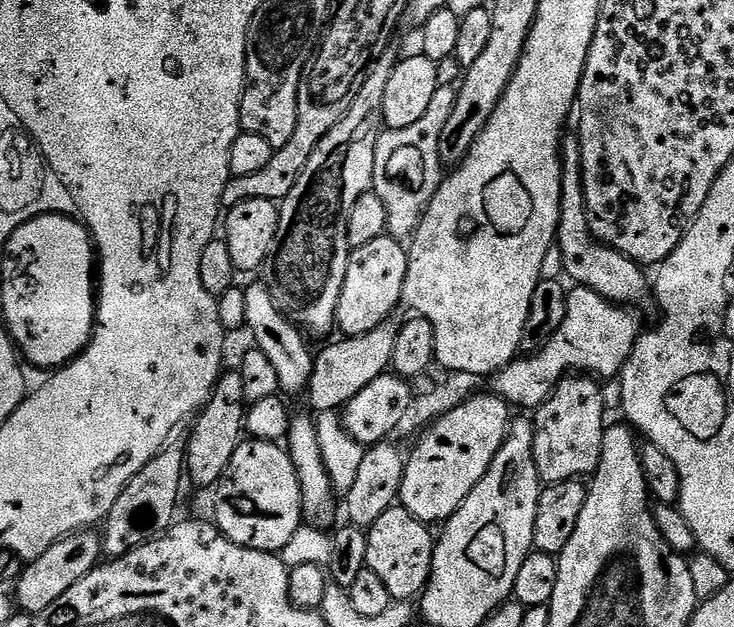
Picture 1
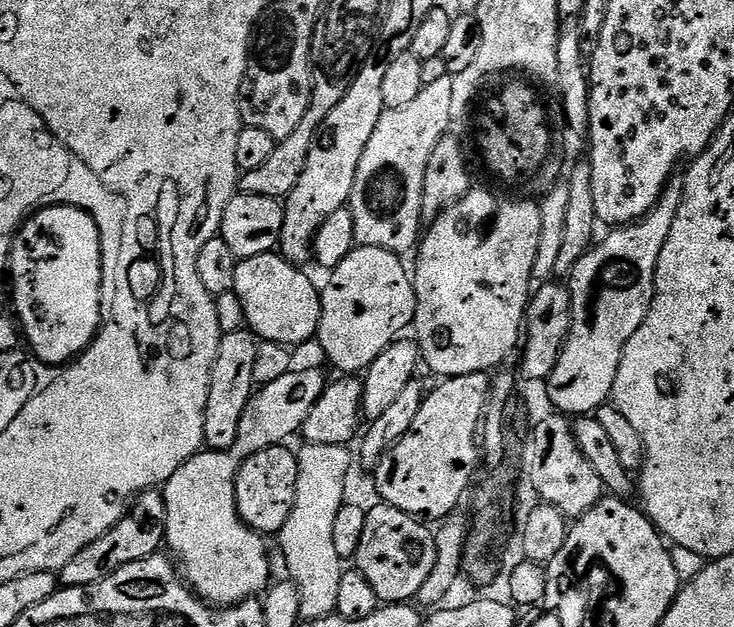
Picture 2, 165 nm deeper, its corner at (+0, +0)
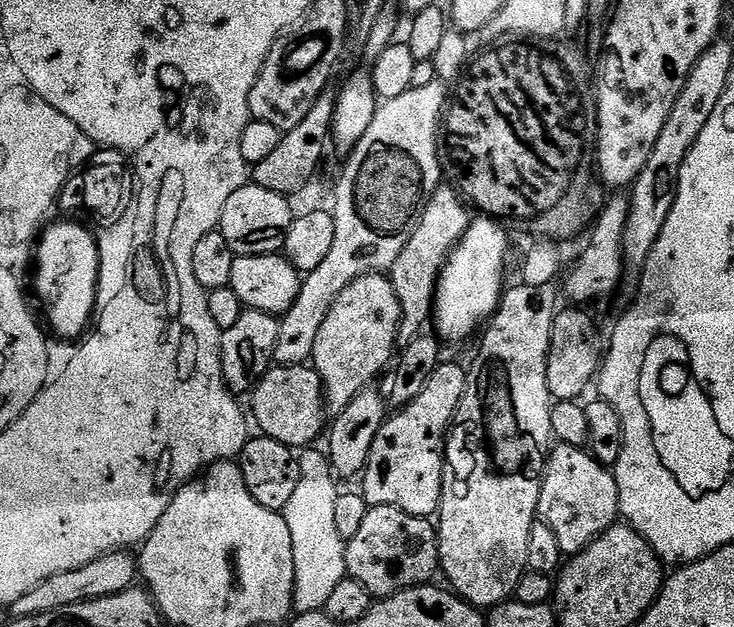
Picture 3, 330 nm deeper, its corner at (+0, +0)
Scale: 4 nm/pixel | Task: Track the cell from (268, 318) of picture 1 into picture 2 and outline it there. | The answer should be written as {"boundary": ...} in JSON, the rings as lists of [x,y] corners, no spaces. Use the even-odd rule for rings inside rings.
{"boundary":[[[275,251],[237,263],[234,292],[242,302],[242,310],[246,310],[245,325],[261,341],[297,346],[317,339],[322,318],[321,289],[304,271]]]}

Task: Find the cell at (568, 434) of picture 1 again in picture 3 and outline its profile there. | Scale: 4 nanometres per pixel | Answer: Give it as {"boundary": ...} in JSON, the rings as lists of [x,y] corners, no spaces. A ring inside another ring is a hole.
{"boundary":[[[557,443],[549,451],[548,463],[544,465],[544,480],[540,483],[536,511],[542,523],[550,526],[557,536],[561,553],[568,558],[574,557],[617,523],[620,499],[616,477],[591,451]]]}

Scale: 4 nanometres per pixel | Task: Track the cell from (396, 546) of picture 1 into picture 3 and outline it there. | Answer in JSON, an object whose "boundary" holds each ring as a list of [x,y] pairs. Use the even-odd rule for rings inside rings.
{"boundary":[[[394,506],[369,507],[358,534],[346,542],[344,567],[347,575],[362,582],[373,598],[387,598],[407,588],[427,585],[440,567],[437,529],[431,519],[411,516]]]}

